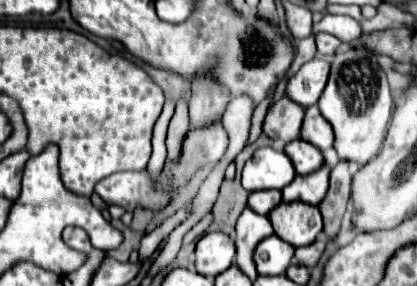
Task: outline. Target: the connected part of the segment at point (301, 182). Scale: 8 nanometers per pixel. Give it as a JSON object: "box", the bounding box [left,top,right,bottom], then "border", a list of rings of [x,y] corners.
{"box":[282,166,328,204],"border":[[[328,166],[320,168],[318,172],[310,174],[310,176],[296,176],[290,186],[286,186],[282,190],[282,200],[284,202],[306,202],[306,204],[318,204],[326,190],[328,190]]]}

